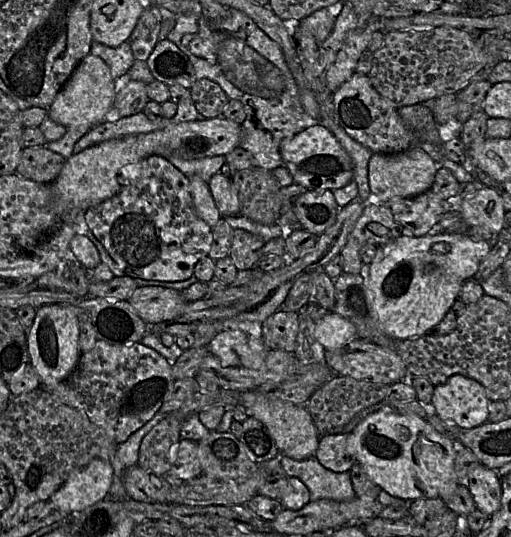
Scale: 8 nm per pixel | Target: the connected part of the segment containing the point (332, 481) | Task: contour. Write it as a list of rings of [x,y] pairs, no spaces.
[[[279,452],[277,457],[260,464],[268,475],[283,472],[287,477],[302,480],[309,489],[311,501],[348,501],[356,497],[350,473],[329,470],[322,466],[315,456],[305,460],[294,460]]]

